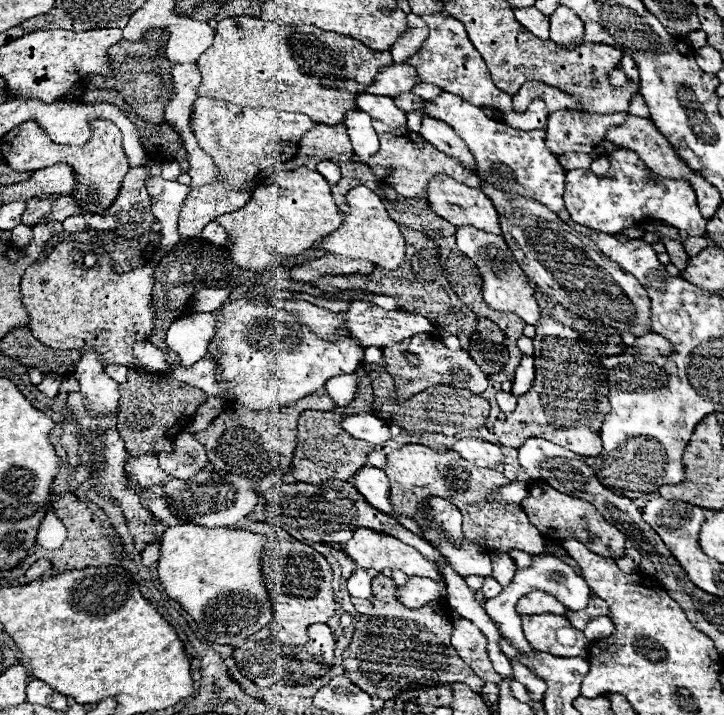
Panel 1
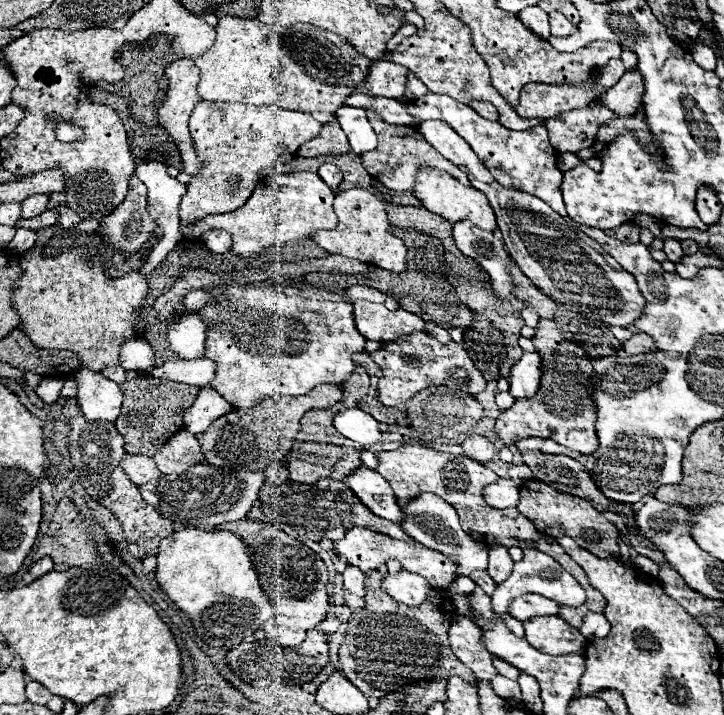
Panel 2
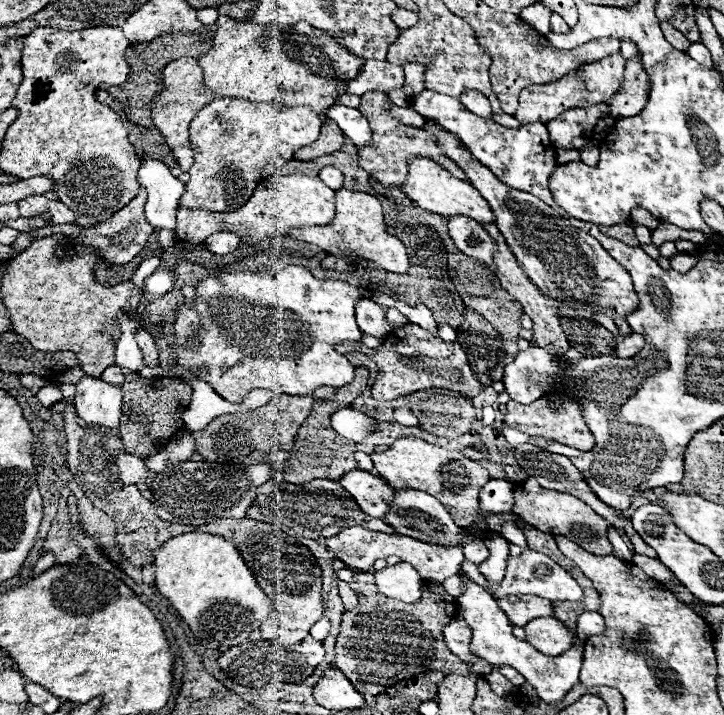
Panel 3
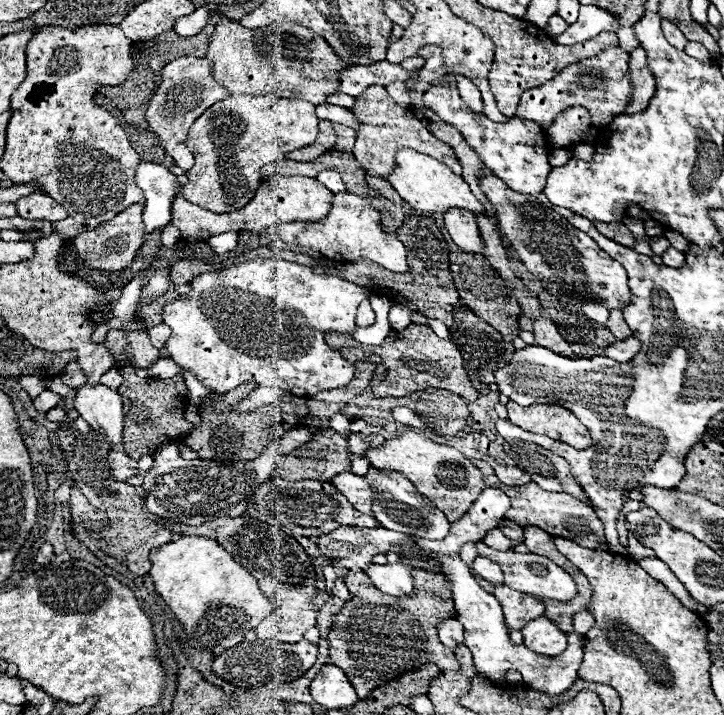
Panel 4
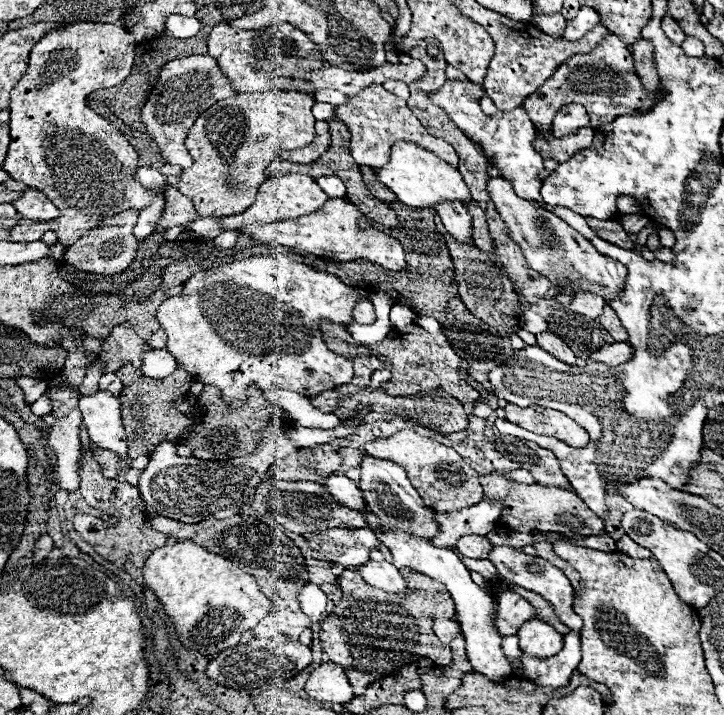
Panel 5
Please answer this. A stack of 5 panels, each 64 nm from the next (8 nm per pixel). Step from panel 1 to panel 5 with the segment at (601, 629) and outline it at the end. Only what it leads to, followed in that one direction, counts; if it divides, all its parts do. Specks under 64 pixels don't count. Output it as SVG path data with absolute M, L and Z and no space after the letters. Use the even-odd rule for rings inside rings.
M494 546L492 548L492 554L490 554L490 560L492 564L496 564L498 572L502 578L530 590L530 592L536 592L540 594L544 600L548 600L552 604L552 608L556 608L560 620L564 620L564 624L568 624L570 630L576 630L580 632L582 628L582 620L578 614L574 614L572 610L572 604L574 604L574 596L572 596L572 584L570 580L564 576L562 570L558 570L556 566L552 566L548 560L544 558L538 558L538 556L528 556L524 554L520 548L510 548L510 546Z

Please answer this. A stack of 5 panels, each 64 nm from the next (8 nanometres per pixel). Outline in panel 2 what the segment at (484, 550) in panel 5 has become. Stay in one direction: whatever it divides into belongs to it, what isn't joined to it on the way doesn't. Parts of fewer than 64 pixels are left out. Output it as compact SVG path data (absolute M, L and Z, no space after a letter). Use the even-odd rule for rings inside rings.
M474 571L470 573L469 577L477 582L477 585L480 586L486 594L492 596L496 590L496 582L486 572Z

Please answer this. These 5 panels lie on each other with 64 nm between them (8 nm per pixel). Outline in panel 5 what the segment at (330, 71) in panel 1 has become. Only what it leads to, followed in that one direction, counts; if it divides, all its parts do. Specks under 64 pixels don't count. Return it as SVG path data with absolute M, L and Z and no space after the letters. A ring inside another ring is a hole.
M216 24L206 42L208 54L218 60L218 66L238 92L268 92L272 86L278 86L280 90L294 90L290 86L292 74L330 66L322 60L314 42L290 24L272 26L266 30L240 30L228 24Z

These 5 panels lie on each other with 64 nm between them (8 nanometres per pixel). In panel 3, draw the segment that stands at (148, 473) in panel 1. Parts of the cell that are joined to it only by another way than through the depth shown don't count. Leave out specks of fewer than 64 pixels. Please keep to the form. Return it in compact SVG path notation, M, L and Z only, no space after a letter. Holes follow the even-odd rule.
M120 454L116 458L116 466L118 466L118 476L120 480L124 480L124 484L138 484L154 474L144 468L144 460L132 454Z

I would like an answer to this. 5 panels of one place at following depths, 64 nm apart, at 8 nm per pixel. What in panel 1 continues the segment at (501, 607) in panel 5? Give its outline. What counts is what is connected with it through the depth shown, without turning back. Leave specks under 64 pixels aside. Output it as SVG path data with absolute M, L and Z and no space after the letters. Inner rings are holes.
M530 592L526 596L522 596L516 604L516 612L520 616L526 614L536 614L536 612L552 612L552 614L566 614L566 606L560 604L554 596L548 596L546 592Z

